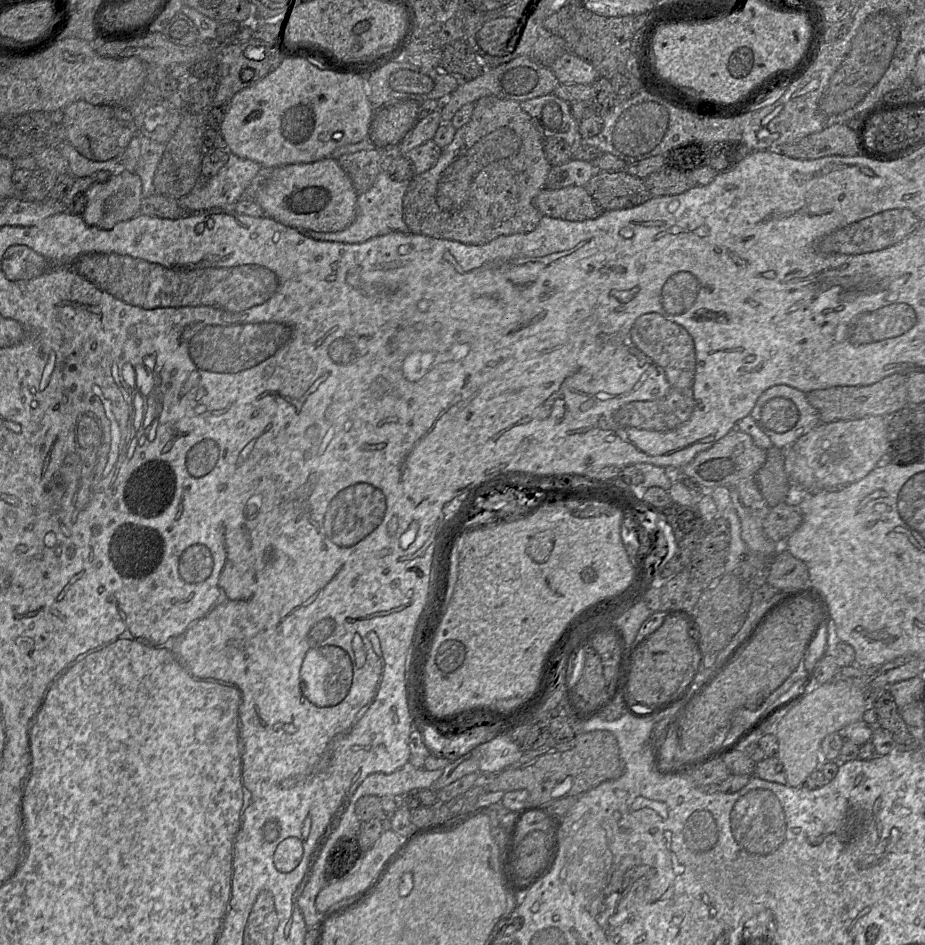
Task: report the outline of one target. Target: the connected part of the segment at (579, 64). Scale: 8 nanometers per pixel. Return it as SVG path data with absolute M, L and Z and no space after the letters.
M565 53L550 67L559 84L593 84L599 72L588 61L573 53Z

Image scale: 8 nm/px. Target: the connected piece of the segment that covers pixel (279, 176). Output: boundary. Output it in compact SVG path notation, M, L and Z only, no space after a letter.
M324 158L311 163L294 164L273 169L271 176L261 185L255 202L266 216L291 228L307 229L316 232L338 232L350 225L356 217L358 193L350 178L339 166L337 159Z

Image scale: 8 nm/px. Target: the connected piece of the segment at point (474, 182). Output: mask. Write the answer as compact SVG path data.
M496 96L482 97L475 102L469 122L456 130L453 140L442 149L435 165L422 174L414 175L410 180L402 202L403 220L412 234L425 235L437 239L448 239L463 244L484 244L499 236L531 232L537 227L542 218L541 212L535 205L535 197L545 188L551 167L552 165L547 160L544 151L544 138L533 122L532 117L521 108L520 102L501 99Z

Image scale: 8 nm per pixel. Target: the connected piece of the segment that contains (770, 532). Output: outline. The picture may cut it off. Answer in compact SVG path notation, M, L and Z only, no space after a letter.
M782 502L770 508L763 522L763 530L768 539L783 544L801 522L802 515L798 506Z

